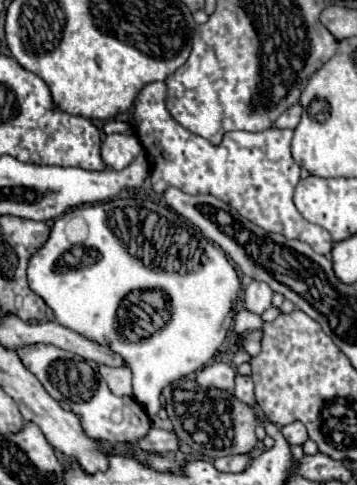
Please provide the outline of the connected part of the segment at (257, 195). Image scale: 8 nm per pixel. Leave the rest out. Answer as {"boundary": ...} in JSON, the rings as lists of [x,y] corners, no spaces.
{"boundary":[[[153,82],[145,86],[135,100],[135,130],[147,152],[151,164],[153,190],[163,194],[163,182],[175,186],[187,194],[213,194],[227,202],[243,218],[261,226],[267,232],[283,234],[291,240],[309,244],[319,254],[329,254],[333,248],[331,234],[307,222],[293,206],[295,186],[299,182],[301,168],[289,154],[289,132],[269,128],[265,132],[229,132],[221,146],[213,146],[209,140],[185,130],[165,108],[165,84]]]}

